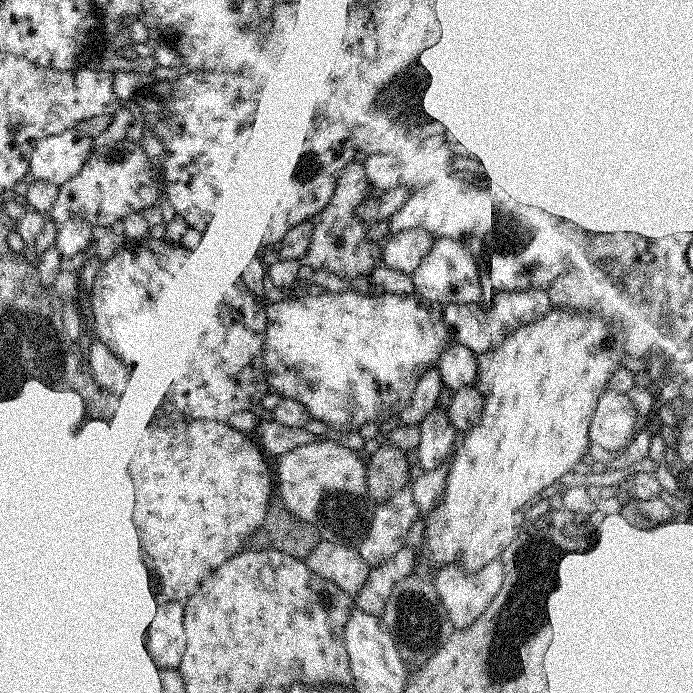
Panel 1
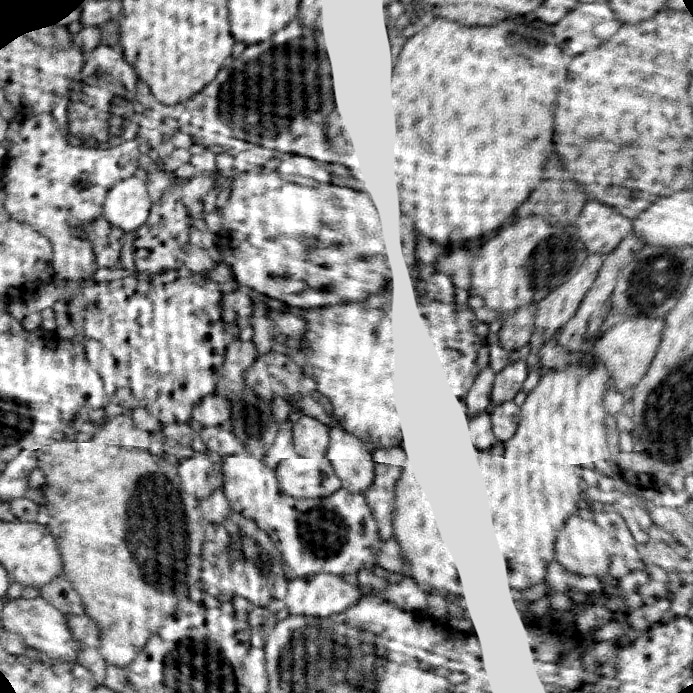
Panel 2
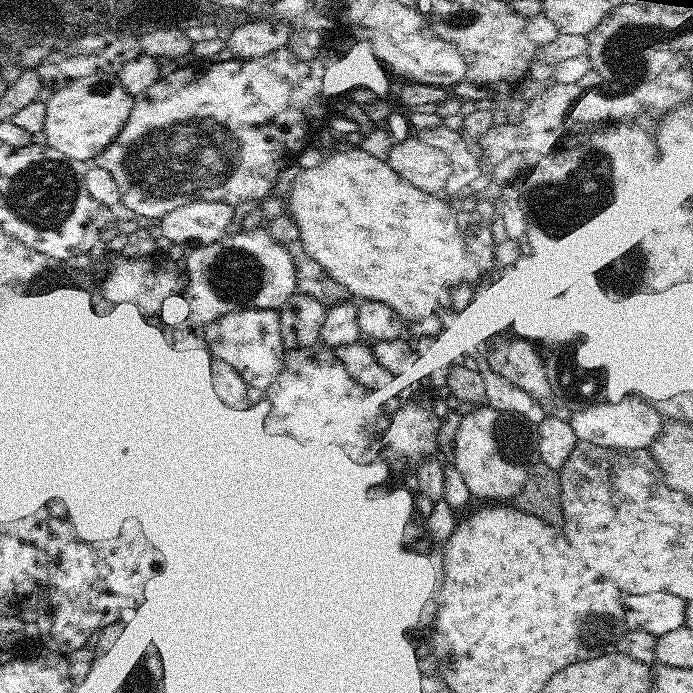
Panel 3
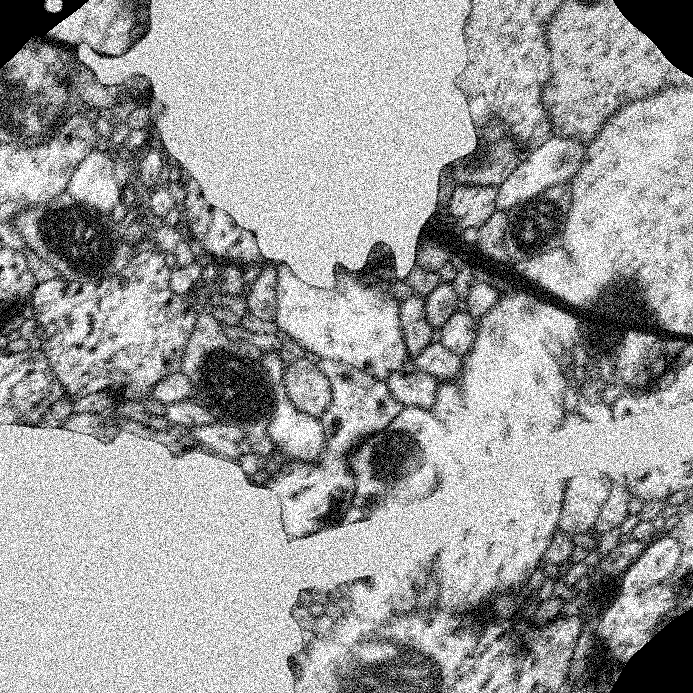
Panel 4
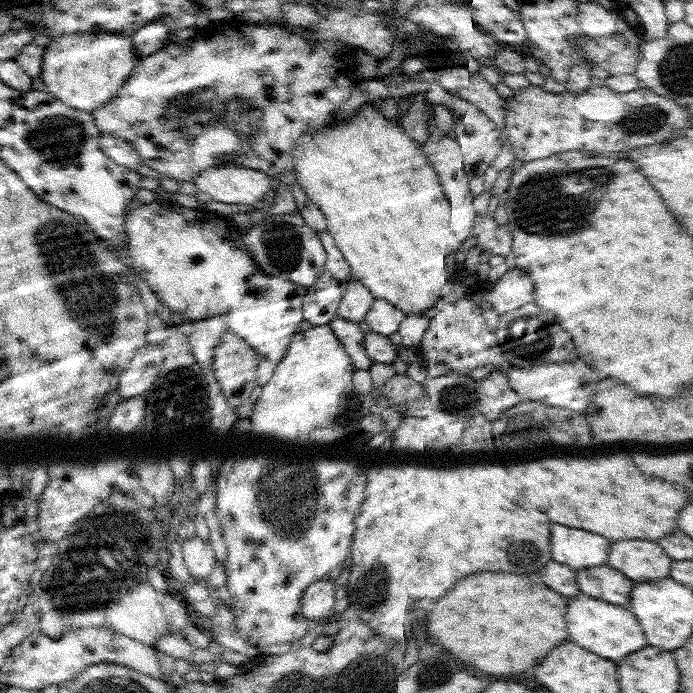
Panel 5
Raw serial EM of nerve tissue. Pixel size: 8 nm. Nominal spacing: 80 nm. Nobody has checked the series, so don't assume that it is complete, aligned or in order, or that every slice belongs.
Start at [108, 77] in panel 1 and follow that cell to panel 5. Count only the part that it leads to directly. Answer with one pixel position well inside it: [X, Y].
[39, 661]

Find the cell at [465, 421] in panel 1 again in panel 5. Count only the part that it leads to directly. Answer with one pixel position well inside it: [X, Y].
[384, 319]

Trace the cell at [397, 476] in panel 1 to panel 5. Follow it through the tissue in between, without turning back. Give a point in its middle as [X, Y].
[399, 389]

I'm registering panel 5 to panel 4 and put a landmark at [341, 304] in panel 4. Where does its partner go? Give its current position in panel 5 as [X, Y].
[315, 406]

